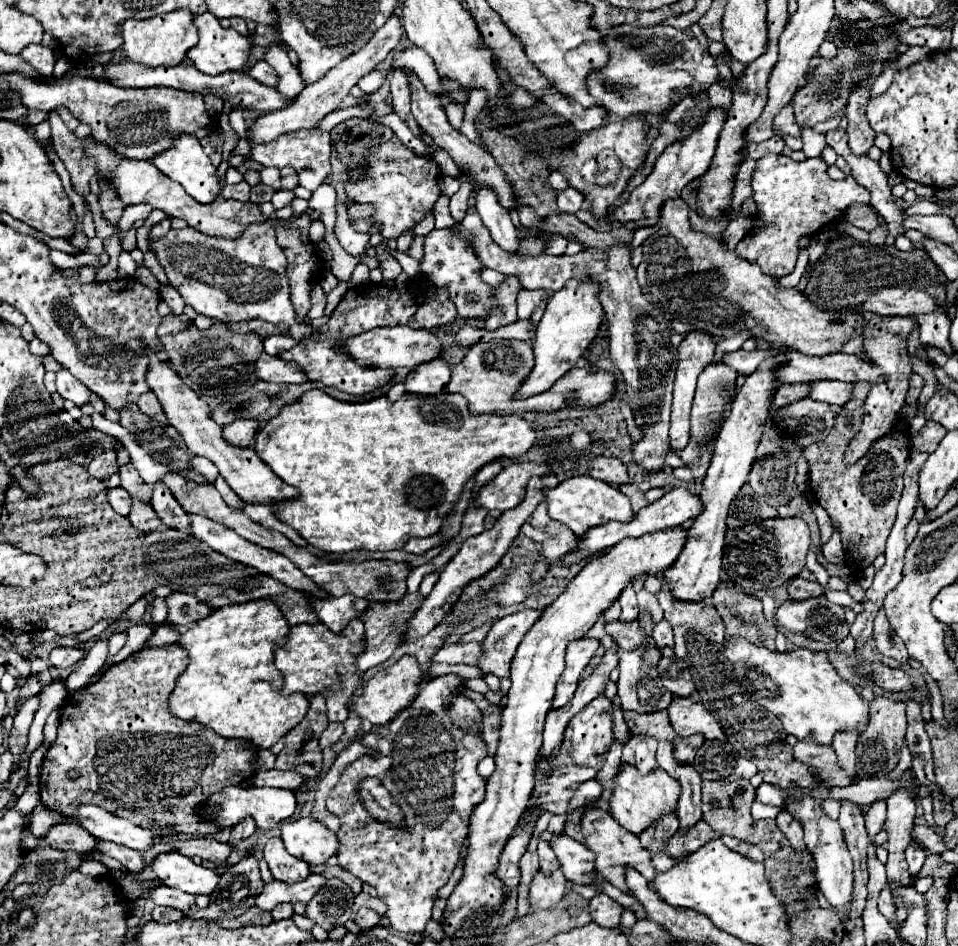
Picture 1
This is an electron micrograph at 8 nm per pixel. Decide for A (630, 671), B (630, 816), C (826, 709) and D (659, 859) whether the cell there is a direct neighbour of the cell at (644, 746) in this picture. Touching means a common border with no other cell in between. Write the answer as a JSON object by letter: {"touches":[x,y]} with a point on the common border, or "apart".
{"A":"apart","B":{"touches":[638,768]},"C":"apart","D":"apart"}

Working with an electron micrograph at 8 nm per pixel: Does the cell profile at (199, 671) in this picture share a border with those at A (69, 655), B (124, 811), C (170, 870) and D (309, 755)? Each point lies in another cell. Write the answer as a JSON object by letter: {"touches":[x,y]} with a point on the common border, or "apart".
{"A":"apart","B":{"touches":[198,721]},"C":"apart","D":{"touches":[300,720]}}

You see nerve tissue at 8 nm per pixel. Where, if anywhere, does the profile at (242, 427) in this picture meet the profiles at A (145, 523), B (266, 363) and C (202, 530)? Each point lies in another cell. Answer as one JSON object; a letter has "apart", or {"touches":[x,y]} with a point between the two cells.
{"A":"apart","B":"apart","C":"apart"}

